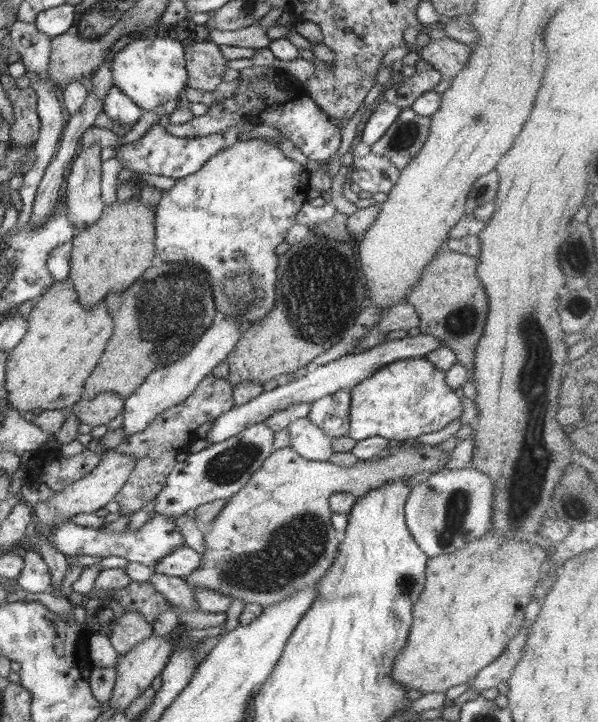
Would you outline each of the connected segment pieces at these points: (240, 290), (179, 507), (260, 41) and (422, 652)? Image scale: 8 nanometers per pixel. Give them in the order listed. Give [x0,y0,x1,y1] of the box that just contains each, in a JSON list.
[[154,138,313,338],[155,422,274,516],[209,23,271,49],[392,531,548,695]]

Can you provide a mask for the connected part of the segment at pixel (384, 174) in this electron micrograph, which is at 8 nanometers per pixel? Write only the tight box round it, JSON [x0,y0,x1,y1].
[352,153,401,193]

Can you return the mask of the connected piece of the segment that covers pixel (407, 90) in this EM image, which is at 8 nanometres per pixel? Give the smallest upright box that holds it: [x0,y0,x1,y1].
[379,58,443,109]

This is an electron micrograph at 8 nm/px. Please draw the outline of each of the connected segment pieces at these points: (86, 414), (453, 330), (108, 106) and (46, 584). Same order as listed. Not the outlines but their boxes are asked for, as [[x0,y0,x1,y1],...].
[[71,391,125,427],[404,246,488,383],[103,86,143,131],[16,548,50,592]]

